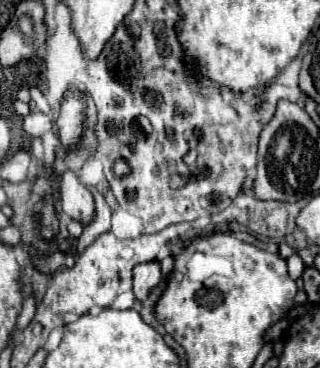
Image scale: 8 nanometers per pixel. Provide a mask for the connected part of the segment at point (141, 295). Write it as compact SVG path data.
M151 262L151 264L139 264L135 266L133 272L133 294L139 302L147 300L151 290L157 288L161 280L161 272L159 272L159 262Z

